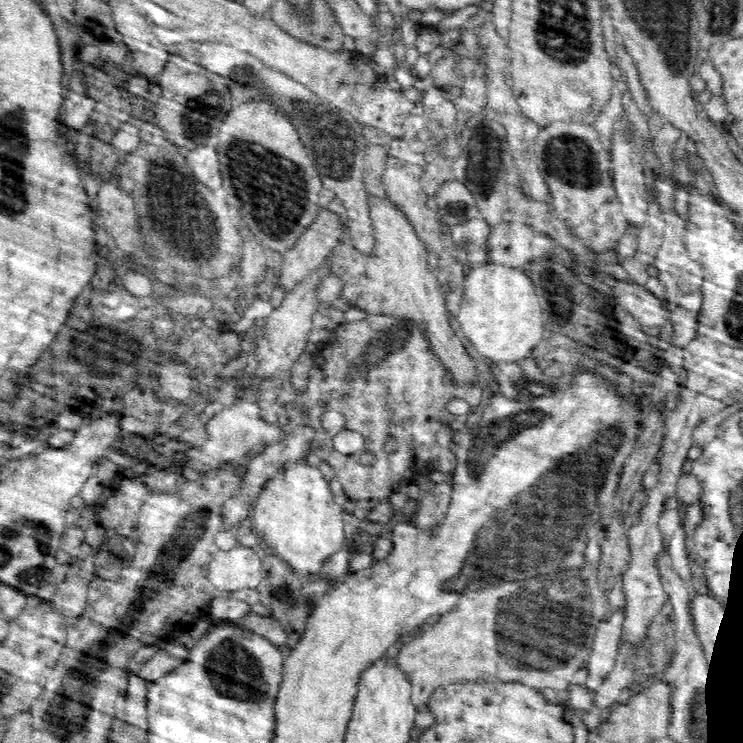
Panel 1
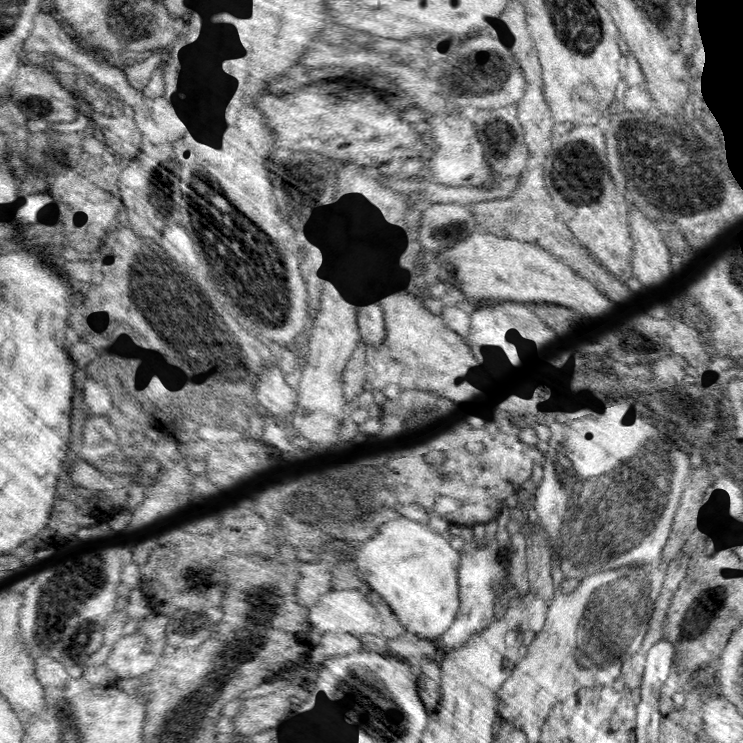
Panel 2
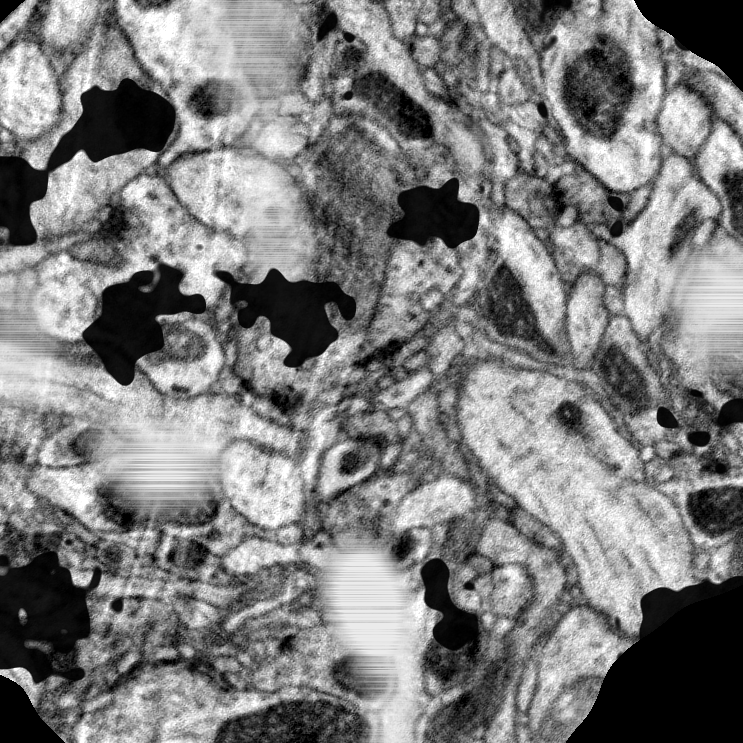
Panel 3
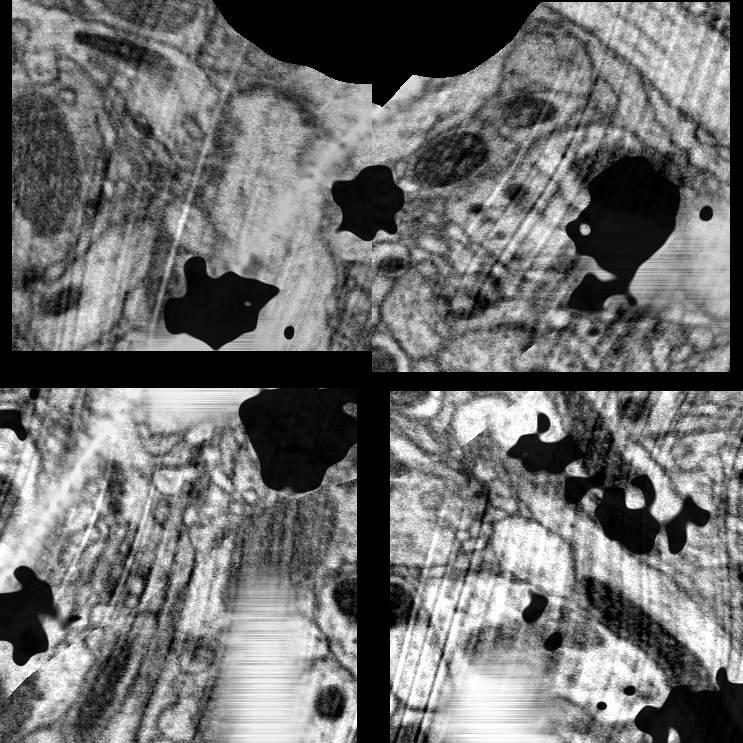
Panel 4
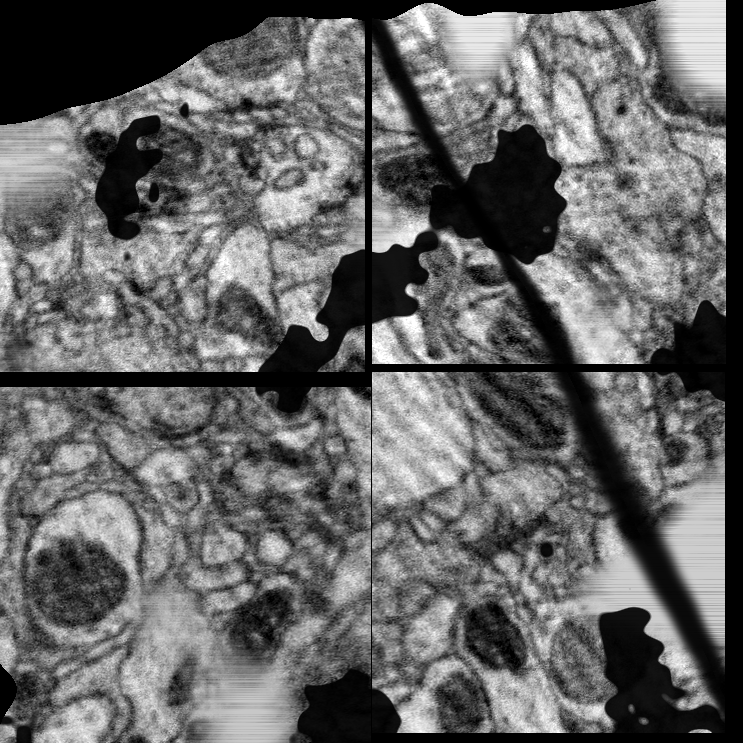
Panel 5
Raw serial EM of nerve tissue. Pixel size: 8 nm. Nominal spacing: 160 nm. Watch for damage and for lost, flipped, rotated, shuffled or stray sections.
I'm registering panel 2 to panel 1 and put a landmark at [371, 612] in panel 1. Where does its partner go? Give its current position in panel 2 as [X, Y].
[489, 648]

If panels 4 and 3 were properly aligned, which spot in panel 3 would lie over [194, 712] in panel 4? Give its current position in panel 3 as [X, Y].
[309, 7]

